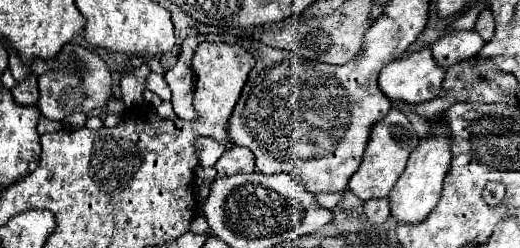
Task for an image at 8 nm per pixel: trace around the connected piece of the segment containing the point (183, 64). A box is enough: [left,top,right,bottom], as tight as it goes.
[165,35,213,121]

